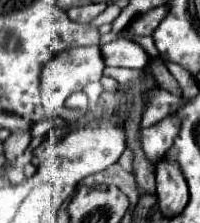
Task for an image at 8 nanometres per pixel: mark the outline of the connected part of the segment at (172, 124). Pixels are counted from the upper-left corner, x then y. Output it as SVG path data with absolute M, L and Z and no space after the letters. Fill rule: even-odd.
M170 115L170 117L162 119L160 123L152 125L150 129L142 129L142 147L144 147L146 155L154 163L158 163L166 155L166 151L172 147L178 131L180 131L178 115Z

